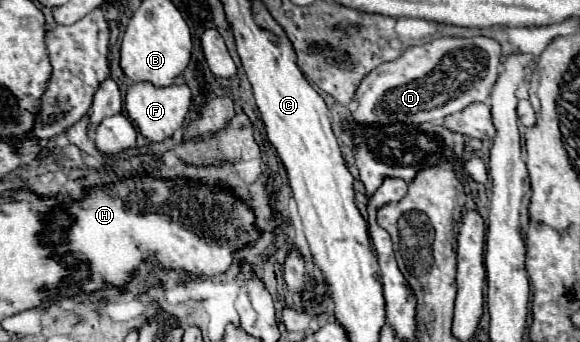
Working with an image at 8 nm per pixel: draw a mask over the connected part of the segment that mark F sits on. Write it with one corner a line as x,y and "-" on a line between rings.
136,81
128,85
124,101
126,101
130,119
136,123
136,127
148,141
162,141
166,137
172,137
180,129
192,105
190,87
184,81
176,81
174,85
168,85
168,87
156,87
156,85
150,85
150,81

